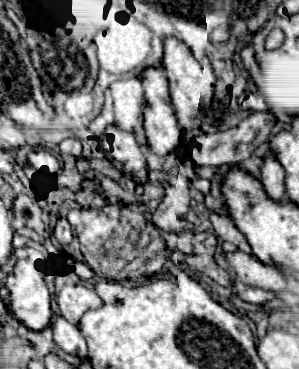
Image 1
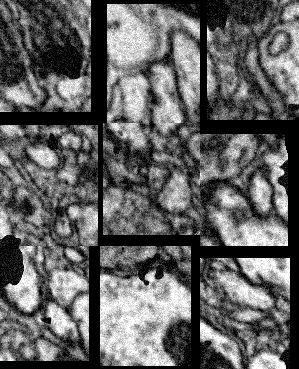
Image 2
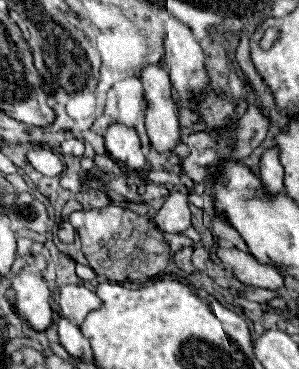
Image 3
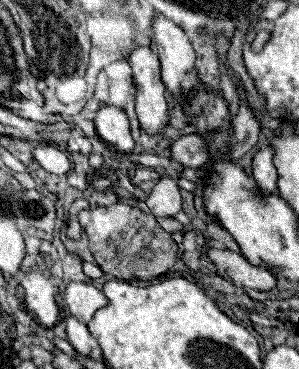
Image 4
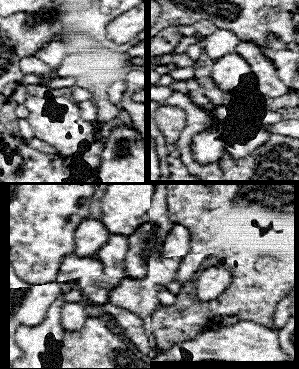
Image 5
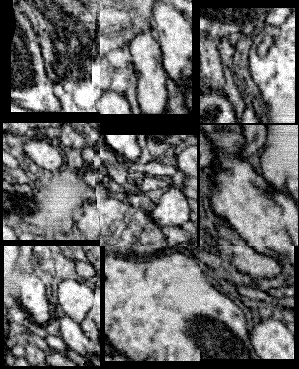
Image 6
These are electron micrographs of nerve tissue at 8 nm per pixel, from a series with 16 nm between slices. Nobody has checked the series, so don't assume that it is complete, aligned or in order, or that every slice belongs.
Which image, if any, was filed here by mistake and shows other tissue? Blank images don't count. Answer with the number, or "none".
5

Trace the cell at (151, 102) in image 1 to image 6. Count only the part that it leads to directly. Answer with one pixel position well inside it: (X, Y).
(144, 50)

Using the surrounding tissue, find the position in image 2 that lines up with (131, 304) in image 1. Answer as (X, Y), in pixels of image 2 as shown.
(124, 293)

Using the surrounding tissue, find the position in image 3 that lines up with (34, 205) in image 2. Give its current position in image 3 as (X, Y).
(37, 212)

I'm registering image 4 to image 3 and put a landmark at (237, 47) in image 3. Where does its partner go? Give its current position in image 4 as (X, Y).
(229, 49)

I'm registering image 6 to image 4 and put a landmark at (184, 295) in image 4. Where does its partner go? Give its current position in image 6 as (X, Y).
(181, 270)

